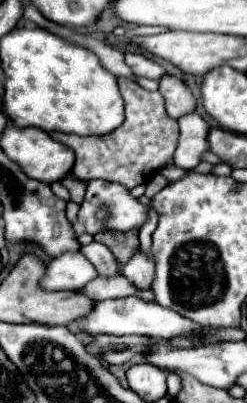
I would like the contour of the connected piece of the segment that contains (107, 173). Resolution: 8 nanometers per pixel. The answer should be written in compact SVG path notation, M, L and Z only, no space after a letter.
M120 77L118 79L120 93L126 103L126 121L112 133L100 135L96 139L80 139L78 135L60 135L52 133L52 137L76 153L76 163L72 173L80 181L104 179L122 183L128 189L148 181L162 167L172 163L176 149L176 121L168 117L164 109L164 99L158 91L146 91L138 83Z

